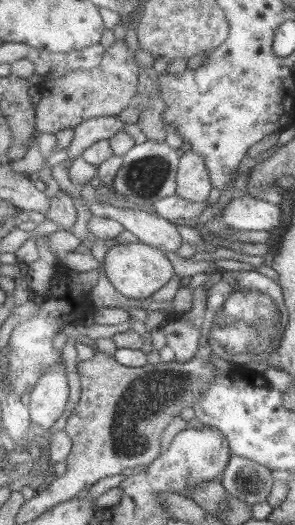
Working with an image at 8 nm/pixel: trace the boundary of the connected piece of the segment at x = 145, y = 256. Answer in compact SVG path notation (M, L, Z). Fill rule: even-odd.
M141 242L112 245L103 259L108 280L120 294L131 299L151 297L176 276L172 263L159 248Z

